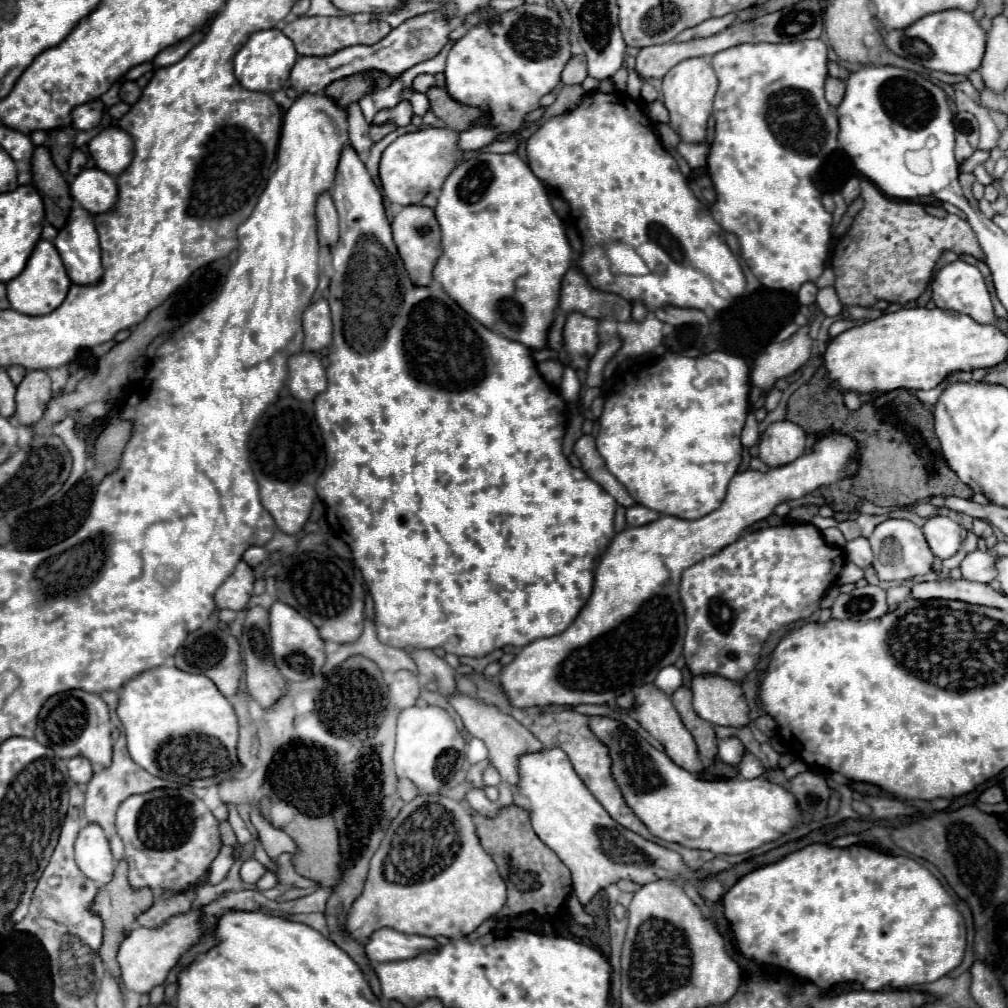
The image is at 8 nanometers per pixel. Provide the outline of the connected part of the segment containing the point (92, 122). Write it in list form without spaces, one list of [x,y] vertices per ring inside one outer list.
[[[93,100],[87,104],[81,104],[77,108],[73,108],[71,118],[73,118],[73,126],[81,132],[87,132],[91,128],[95,128],[101,122],[101,114],[103,114],[103,104],[101,100]]]

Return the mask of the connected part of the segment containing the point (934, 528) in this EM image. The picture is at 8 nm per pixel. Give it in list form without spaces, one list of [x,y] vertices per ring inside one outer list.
[[[933,516],[925,522],[923,534],[937,558],[951,558],[961,546],[961,526],[947,516]]]

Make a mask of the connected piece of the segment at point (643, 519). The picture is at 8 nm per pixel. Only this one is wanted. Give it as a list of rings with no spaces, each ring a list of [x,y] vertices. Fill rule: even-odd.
[[[637,504],[637,506],[629,508],[625,516],[627,516],[627,526],[643,526],[643,524],[653,522],[653,520],[657,520],[657,518],[659,518],[659,514],[657,514],[657,512],[649,510],[649,508],[641,506],[641,504]]]

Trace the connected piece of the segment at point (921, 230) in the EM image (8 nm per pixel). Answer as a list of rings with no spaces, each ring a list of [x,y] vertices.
[[[867,178],[861,180],[861,198],[865,200],[865,206],[855,216],[845,240],[841,238],[833,258],[833,270],[837,276],[835,290],[841,304],[873,306],[879,300],[899,304],[917,300],[927,288],[927,282],[933,276],[933,266],[943,250],[971,254],[985,262],[985,254],[967,220],[953,214],[947,218],[935,218],[923,212],[919,204],[887,200]]]

